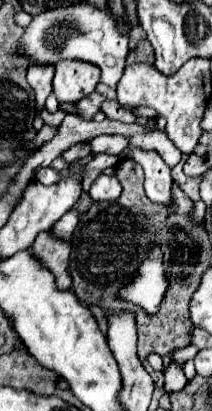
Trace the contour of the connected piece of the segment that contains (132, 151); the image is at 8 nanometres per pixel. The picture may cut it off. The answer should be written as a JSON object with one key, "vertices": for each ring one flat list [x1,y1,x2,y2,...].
{"vertices":[[127,146,121,154,119,160,133,160,137,162,143,172,145,172,145,194,151,202,171,206,171,168,161,160,161,156,153,150,143,150,139,146]]}

